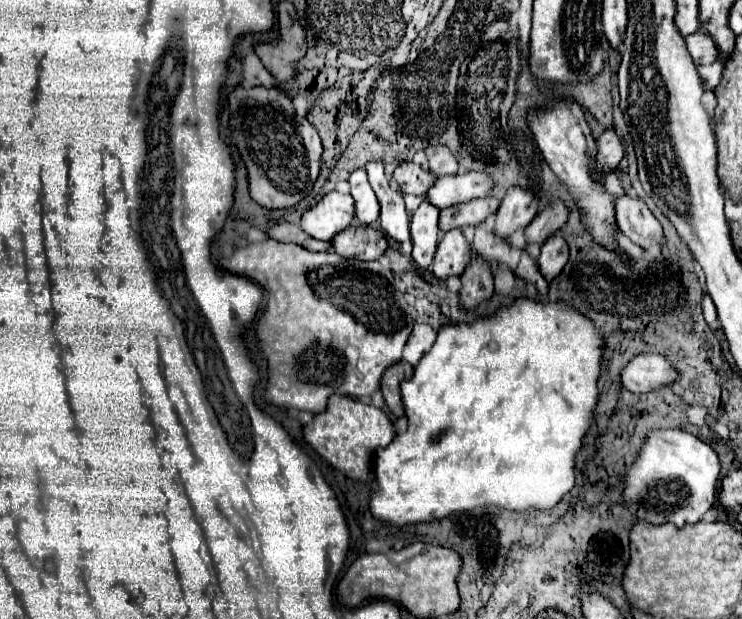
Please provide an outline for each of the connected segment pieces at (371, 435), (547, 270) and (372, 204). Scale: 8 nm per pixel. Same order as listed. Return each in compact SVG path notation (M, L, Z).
M333 394L329 398L329 404L325 412L319 412L311 424L303 428L305 440L309 446L325 458L333 468L343 472L349 478L357 480L371 480L371 462L373 462L373 452L381 446L387 446L393 436L395 428L391 420L385 416L383 410L375 408L373 405L365 404L349 396Z
M551 236L543 246L541 246L541 254L539 254L539 270L543 274L543 278L547 282L551 282L553 278L559 276L561 268L565 266L565 260L569 258L569 250L567 244L561 236Z
M365 170L351 172L349 186L351 186L351 196L355 200L355 220L371 226L379 216L379 202L367 180L367 172Z

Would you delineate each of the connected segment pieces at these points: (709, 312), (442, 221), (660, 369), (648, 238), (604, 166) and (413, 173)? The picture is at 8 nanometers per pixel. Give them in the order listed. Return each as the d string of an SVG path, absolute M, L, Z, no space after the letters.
M704 295L702 299L703 315L708 326L713 330L721 328L717 319L717 313L715 305L709 295Z
M487 196L477 198L465 204L455 204L453 208L441 210L439 216L439 230L449 232L453 228L465 228L465 226L477 226L485 222L491 214L495 214L499 208L499 198Z
M637 354L621 370L621 386L635 394L655 390L659 384L669 384L675 378L677 372L659 354Z
M621 196L615 204L617 208L617 224L619 230L633 240L637 246L647 250L651 244L663 246L663 230L657 218L649 212L649 208L641 200L633 200L629 196Z
M605 130L597 142L599 154L597 154L597 164L599 164L599 172L605 176L609 174L623 158L623 144L621 138L615 134L615 130Z
M411 162L399 164L397 170L393 172L393 178L403 194L413 194L413 196L425 196L425 192L435 182L435 176L429 170L423 170L421 166L415 166Z

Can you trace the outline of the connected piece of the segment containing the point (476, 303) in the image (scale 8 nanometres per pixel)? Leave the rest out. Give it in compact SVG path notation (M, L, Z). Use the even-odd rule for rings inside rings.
M473 252L473 264L461 274L461 302L467 312L477 310L481 304L489 302L493 296L493 272L491 268Z

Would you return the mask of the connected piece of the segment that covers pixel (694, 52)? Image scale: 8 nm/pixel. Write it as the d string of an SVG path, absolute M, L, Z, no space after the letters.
M695 32L691 36L685 38L689 52L695 60L695 64L711 64L715 60L719 60L719 48L713 42L709 32Z

